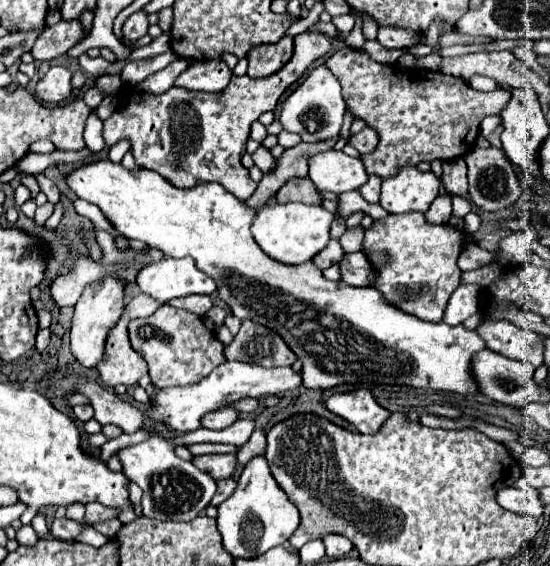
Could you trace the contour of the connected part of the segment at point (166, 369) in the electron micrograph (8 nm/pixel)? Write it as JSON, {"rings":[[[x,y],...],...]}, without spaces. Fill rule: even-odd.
{"rings":[[[163,305],[151,317],[131,319],[127,329],[131,347],[145,357],[145,361],[149,363],[151,383],[159,389],[197,383],[207,377],[217,365],[227,361],[223,353],[225,345],[217,339],[215,331],[209,331],[205,327],[203,317],[185,309]]]}

